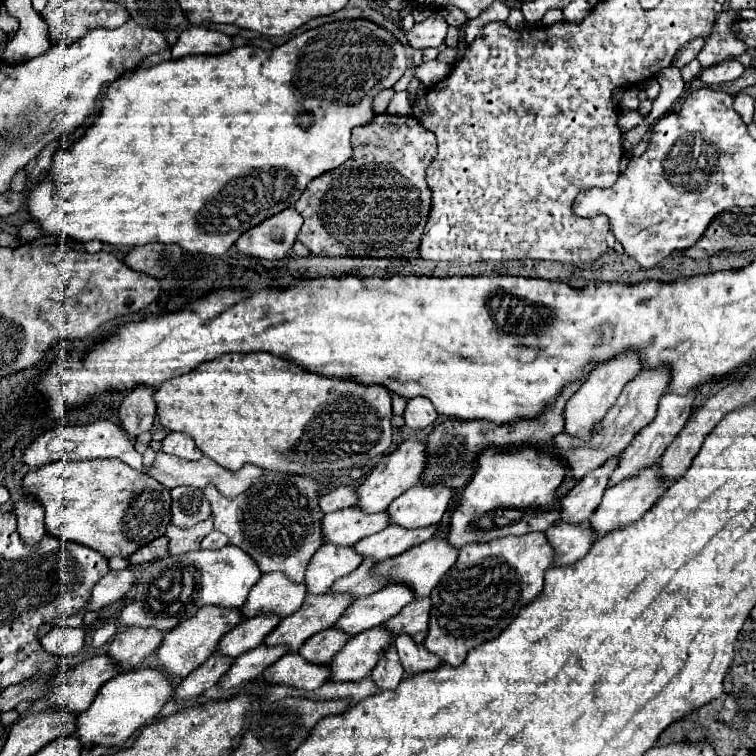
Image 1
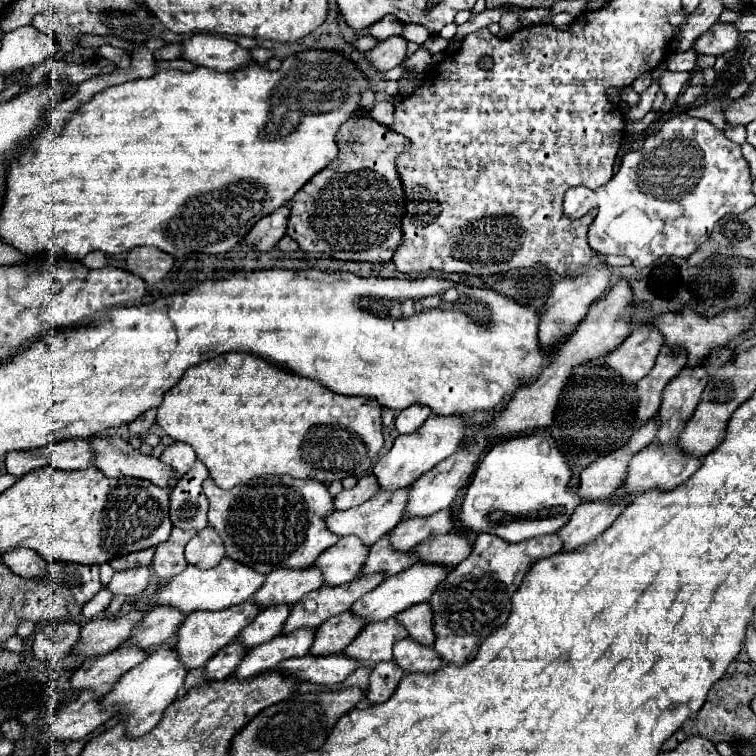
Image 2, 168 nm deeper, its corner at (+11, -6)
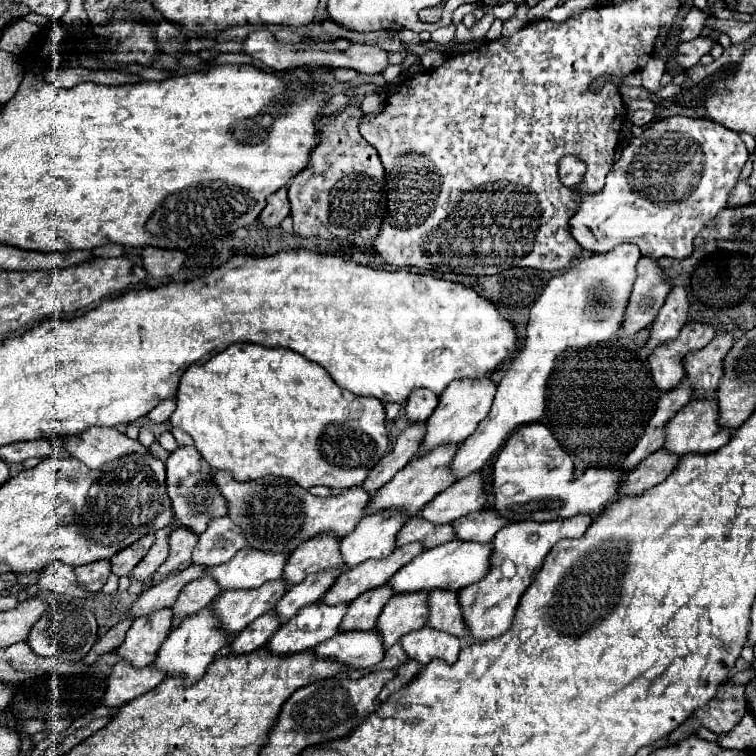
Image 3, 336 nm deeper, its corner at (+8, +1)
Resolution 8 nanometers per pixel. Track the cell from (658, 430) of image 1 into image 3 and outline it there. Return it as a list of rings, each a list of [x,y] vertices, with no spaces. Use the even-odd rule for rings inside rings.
[[[717,333],[705,347],[691,351],[685,357],[687,379],[695,387],[695,397],[709,399],[717,395],[719,379],[723,377],[723,361],[735,343],[733,333]]]

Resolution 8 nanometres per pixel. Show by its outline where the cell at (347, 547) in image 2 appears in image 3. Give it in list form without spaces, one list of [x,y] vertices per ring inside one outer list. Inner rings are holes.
[[[387,509],[363,517],[355,531],[341,541],[345,563],[355,567],[367,559],[391,555],[397,549],[397,533],[407,519],[409,515],[403,509]]]

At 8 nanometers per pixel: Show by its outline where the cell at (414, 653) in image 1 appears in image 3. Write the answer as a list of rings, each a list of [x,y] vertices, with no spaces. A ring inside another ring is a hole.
[[[429,627],[417,629],[401,637],[401,645],[407,651],[407,655],[421,665],[427,665],[433,659],[443,659],[447,663],[455,663],[457,655],[461,651],[461,641],[455,635],[435,631]]]

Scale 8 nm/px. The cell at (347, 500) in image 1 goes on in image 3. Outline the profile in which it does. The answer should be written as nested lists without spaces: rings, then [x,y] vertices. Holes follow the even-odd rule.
[[[425,421],[409,425],[395,441],[393,451],[389,451],[375,469],[367,475],[367,481],[363,481],[363,489],[369,493],[375,493],[381,489],[385,483],[393,479],[393,475],[403,469],[419,451],[419,445],[423,445],[423,435],[425,435]]]

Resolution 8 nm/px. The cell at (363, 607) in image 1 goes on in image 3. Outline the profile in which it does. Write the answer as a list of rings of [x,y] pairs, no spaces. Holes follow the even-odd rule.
[[[449,541],[437,545],[435,549],[425,549],[417,555],[409,565],[399,569],[389,583],[393,585],[395,593],[415,593],[415,591],[433,591],[433,589],[451,589],[459,591],[463,585],[473,585],[481,581],[491,569],[491,553],[493,543],[475,543],[475,541]]]

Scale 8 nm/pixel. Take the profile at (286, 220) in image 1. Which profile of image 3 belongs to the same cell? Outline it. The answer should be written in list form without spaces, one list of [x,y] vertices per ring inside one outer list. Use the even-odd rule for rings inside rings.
[[[283,187],[267,197],[267,205],[259,215],[259,221],[263,221],[263,225],[267,227],[277,227],[289,213],[291,213],[291,207],[287,199],[287,187]]]

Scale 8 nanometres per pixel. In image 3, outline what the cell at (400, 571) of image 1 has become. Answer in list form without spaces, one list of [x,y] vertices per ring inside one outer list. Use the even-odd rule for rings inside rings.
[[[483,509],[483,511],[475,511],[467,517],[461,517],[461,519],[453,521],[451,525],[457,531],[457,539],[487,543],[495,537],[495,533],[499,529],[503,529],[509,523],[511,521],[503,519],[495,509]]]

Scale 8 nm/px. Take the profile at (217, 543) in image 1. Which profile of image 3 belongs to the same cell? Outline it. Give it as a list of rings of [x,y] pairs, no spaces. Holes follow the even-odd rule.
[[[221,517],[211,521],[207,531],[201,533],[193,553],[193,563],[207,567],[223,565],[243,547],[247,547],[243,529],[235,525],[229,517]]]

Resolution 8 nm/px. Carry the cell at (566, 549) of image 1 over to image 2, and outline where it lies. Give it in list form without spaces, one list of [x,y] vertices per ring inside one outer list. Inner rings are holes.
[[[604,500],[582,502],[570,516],[568,524],[556,532],[564,544],[562,552],[578,550],[580,546],[596,540],[598,534],[610,528],[610,524],[616,520],[616,516],[622,514],[622,510],[622,504],[612,504],[612,508],[608,508]]]

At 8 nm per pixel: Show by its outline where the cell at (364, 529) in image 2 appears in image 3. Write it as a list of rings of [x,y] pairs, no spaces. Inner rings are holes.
[[[439,445],[433,451],[425,453],[423,457],[415,457],[407,463],[383,489],[375,491],[371,497],[371,503],[365,509],[365,515],[379,513],[385,509],[407,509],[409,515],[417,515],[437,493],[445,491],[449,485],[457,481],[457,477],[451,473],[451,461],[457,453],[459,445]]]

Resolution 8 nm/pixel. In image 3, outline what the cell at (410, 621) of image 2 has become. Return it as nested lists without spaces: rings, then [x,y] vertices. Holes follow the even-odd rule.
[[[435,589],[429,593],[429,621],[427,625],[455,637],[467,637],[467,625],[463,621],[463,611],[459,607],[459,599],[455,591]]]

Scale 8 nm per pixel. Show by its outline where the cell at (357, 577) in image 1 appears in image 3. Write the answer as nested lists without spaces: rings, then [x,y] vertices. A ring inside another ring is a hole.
[[[411,517],[403,529],[397,535],[397,545],[407,545],[413,541],[421,541],[429,547],[441,545],[445,541],[453,541],[455,539],[455,529],[451,525],[433,525],[429,521],[425,521],[423,517]]]

